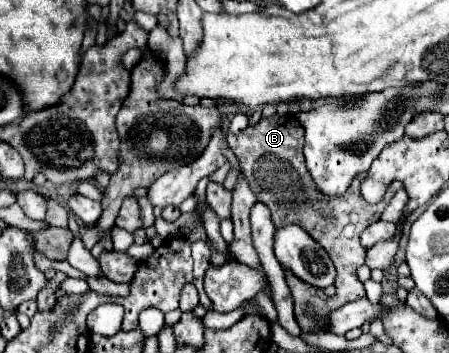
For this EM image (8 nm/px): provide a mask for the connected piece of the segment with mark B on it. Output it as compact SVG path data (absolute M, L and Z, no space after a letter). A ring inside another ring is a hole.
M291 114L287 116L271 116L271 118L261 118L255 126L249 126L247 130L243 130L239 136L233 136L233 134L227 134L227 142L231 144L231 150L235 152L235 156L239 158L241 162L241 172L243 176L247 178L247 182L251 184L251 190L255 192L257 200L267 204L267 208L271 210L271 218L273 218L273 224L275 226L289 226L289 224L297 224L301 226L303 230L307 230L307 234L317 240L325 252L331 256L335 268L337 268L337 280L335 280L335 288L337 288L337 294L333 298L327 298L321 290L315 290L313 286L307 286L303 282L299 282L299 278L295 278L293 274L287 274L287 284L291 288L291 294L293 294L293 300L295 300L295 316L297 316L297 322L301 326L301 330L305 332L321 332L321 330L327 330L327 314L329 310L333 308L339 308L351 300L359 300L365 296L365 288L363 288L363 282L357 278L357 268L361 264L365 264L365 248L361 246L359 242L359 236L361 232L371 226L373 222L377 222L381 216L379 212L383 212L383 208L387 206L389 198L403 186L401 182L391 182L389 188L387 188L387 196L377 202L377 204L369 204L363 196L361 196L361 182L367 178L367 172L361 172L355 176L355 180L351 182L351 186L347 188L347 192L343 196L337 196L337 198L323 198L317 190L317 184L313 182L307 166L305 166L305 156L303 156L303 128L299 126L299 122L295 122L295 118Z

